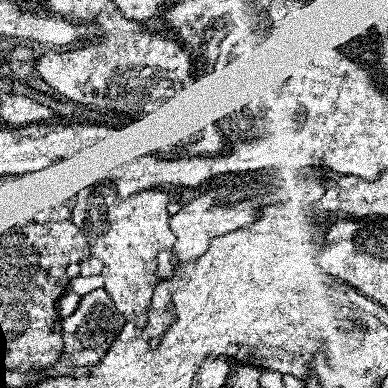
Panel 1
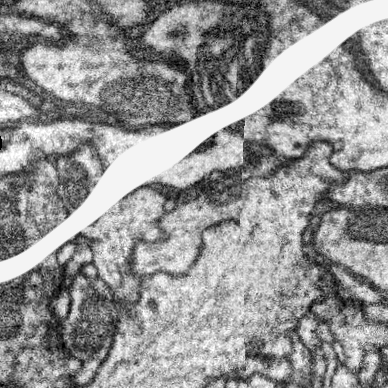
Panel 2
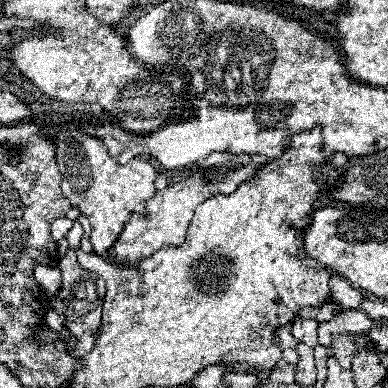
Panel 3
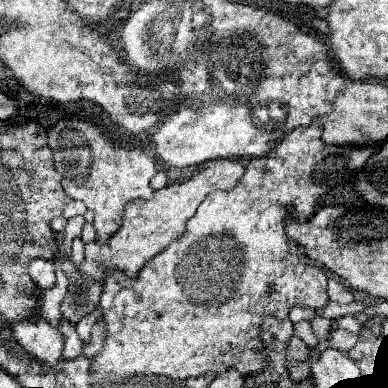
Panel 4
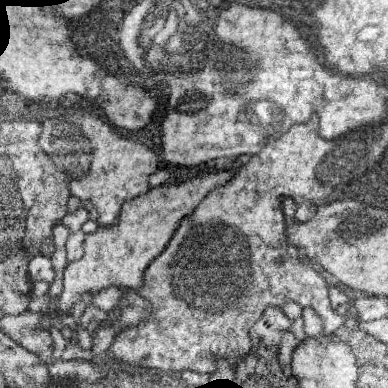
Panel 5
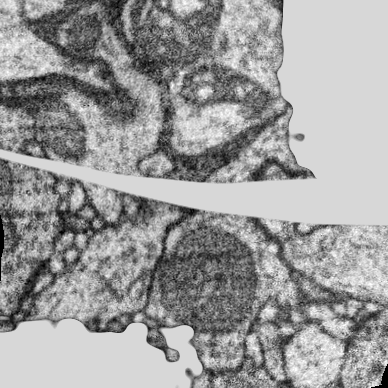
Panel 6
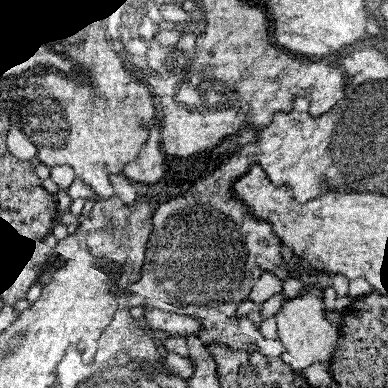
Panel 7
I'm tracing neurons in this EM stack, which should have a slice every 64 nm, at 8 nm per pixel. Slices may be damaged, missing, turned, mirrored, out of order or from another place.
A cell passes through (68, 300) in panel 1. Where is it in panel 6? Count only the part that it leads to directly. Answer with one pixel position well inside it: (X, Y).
(45, 278)

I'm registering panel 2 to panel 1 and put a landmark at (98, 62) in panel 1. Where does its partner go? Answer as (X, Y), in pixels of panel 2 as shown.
(95, 66)

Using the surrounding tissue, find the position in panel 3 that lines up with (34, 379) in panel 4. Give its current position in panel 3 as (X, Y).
(34, 379)

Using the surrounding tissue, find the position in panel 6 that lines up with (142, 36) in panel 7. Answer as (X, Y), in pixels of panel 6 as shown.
(154, 22)

